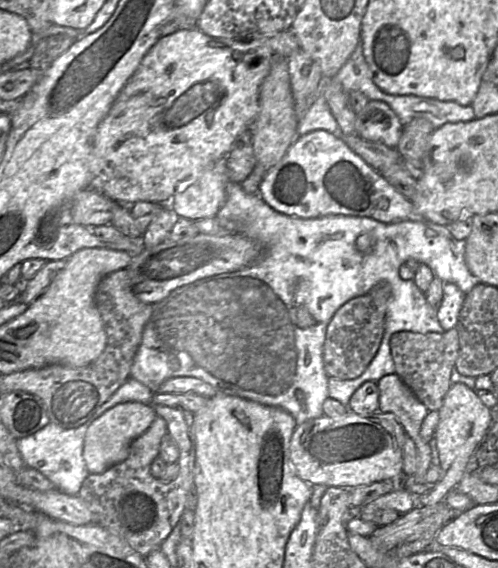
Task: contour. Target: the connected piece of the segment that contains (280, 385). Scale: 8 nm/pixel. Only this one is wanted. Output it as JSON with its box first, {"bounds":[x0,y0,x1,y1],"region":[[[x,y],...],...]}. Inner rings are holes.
{"bounds":[16,182,480,496],"region":[[[227,182],[225,191],[225,203],[214,218],[221,218],[232,221],[237,225],[237,233],[235,234],[241,234],[259,243],[262,247],[261,258],[250,266],[242,268],[240,270],[207,277],[177,288],[176,290],[172,291],[166,298],[154,304],[152,315],[144,327],[141,342],[133,359],[133,363],[130,369],[130,378],[128,378],[115,391],[115,393],[97,409],[97,411],[86,423],[77,428],[64,429],[52,422],[49,422],[42,429],[35,432],[34,434],[16,440],[18,452],[23,462],[25,463],[25,466],[39,471],[52,484],[54,484],[56,489],[60,490],[61,492],[70,496],[78,496],[82,483],[89,474],[83,458],[83,444],[85,434],[90,424],[94,420],[99,418],[101,415],[103,415],[107,410],[120,403],[138,402],[144,405],[152,405],[153,394],[158,393],[160,385],[169,378],[194,377],[201,379],[210,384],[218,393],[241,397],[267,406],[280,407],[289,412],[296,420],[297,424],[300,424],[307,420],[323,416],[323,405],[324,402],[328,399],[328,397],[336,399],[340,401],[343,405],[348,407],[351,396],[362,384],[367,381],[377,382],[386,375],[395,374],[395,365],[390,349],[390,340],[393,334],[400,331],[410,331],[421,334],[426,334],[430,332],[442,333],[445,331],[443,327],[439,324],[436,317],[436,313],[430,308],[426,300],[425,294],[421,290],[419,290],[413,280],[403,280],[400,277],[399,268],[404,265],[408,259],[412,258],[418,261],[419,263],[426,264],[431,268],[436,277],[440,278],[445,283],[449,282],[455,284],[465,294],[469,293],[475,286],[480,283],[479,279],[469,271],[465,262],[466,239],[455,239],[450,233],[448,226],[435,224],[430,221],[401,221],[396,223],[382,223],[368,217],[345,215],[329,215],[319,218],[303,219],[298,217],[287,216],[275,211],[265,201],[263,201],[259,194],[249,194],[245,192],[240,184]],[[364,234],[371,235],[374,238],[374,246],[369,253],[361,253],[355,248],[355,241],[359,236]],[[380,281],[387,281],[390,284],[391,296],[389,298],[387,307],[384,335],[375,357],[373,358],[367,369],[363,372],[363,374],[358,378],[352,380],[340,380],[336,378],[329,378],[324,369],[323,363],[323,347],[329,322],[331,321],[336,311],[342,305],[344,305],[346,302],[355,297],[366,294]]]}

